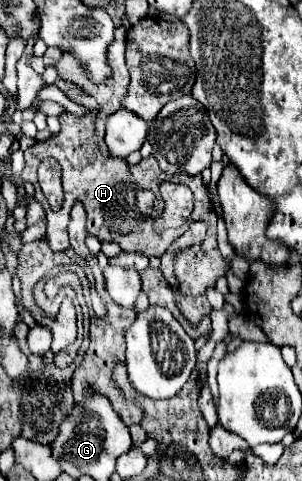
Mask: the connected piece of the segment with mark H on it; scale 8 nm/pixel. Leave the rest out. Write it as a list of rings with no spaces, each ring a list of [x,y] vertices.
[[[117,27],[117,29],[115,29],[115,39],[111,41],[111,47],[107,47],[107,61],[111,63],[111,69],[113,69],[111,79],[107,79],[107,83],[91,83],[89,87],[85,87],[87,93],[97,99],[99,107],[97,107],[95,111],[91,111],[89,115],[85,115],[85,117],[73,117],[73,115],[69,115],[69,113],[61,115],[61,119],[59,119],[59,121],[61,121],[61,131],[59,131],[57,135],[49,137],[47,141],[37,141],[33,147],[25,149],[25,169],[23,169],[23,175],[21,175],[21,177],[23,177],[25,181],[31,181],[31,183],[35,185],[35,195],[43,195],[43,191],[41,191],[41,187],[39,187],[39,183],[37,183],[37,165],[39,165],[41,161],[53,157],[53,159],[59,161],[59,165],[61,165],[61,169],[63,169],[65,203],[63,203],[63,207],[61,207],[59,211],[51,211],[49,207],[45,207],[45,213],[47,213],[47,235],[45,235],[45,237],[47,237],[47,243],[49,243],[49,247],[51,247],[53,251],[65,251],[65,249],[70,247],[68,236],[69,209],[71,209],[73,203],[77,201],[77,187],[81,187],[79,199],[83,201],[83,205],[85,205],[85,209],[87,209],[87,231],[89,231],[89,235],[93,235],[93,237],[97,237],[97,239],[101,239],[101,241],[115,241],[115,243],[121,245],[123,251],[135,251],[135,253],[145,253],[145,255],[149,255],[149,257],[161,257],[179,235],[183,234],[179,229],[165,229],[161,231],[161,233],[157,233],[157,231],[153,229],[153,221],[143,217],[146,216],[155,219],[160,214],[159,205],[161,195],[159,183],[161,183],[163,179],[167,179],[167,177],[165,177],[165,173],[161,173],[161,169],[159,169],[159,165],[157,165],[157,159],[155,159],[153,155],[150,155],[148,158],[142,159],[137,165],[127,165],[125,159],[119,159],[119,157],[115,157],[115,155],[111,155],[111,153],[107,151],[107,145],[104,141],[107,117],[109,117],[111,113],[115,113],[115,109],[122,108],[122,105],[117,107],[117,103],[121,103],[121,97],[125,95],[125,89],[127,89],[127,85],[129,85],[129,71],[127,71],[127,67],[125,67],[125,57],[123,57],[123,53],[125,53],[125,33],[127,33],[127,31],[125,31],[123,27]]]

